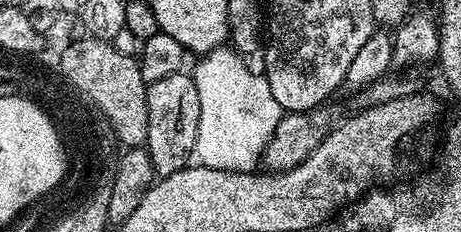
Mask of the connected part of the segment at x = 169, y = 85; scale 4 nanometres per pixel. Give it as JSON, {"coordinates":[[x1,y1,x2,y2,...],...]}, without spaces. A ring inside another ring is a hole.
{"coordinates":[[185,71,168,74,146,90,148,102,148,138,145,147,152,158,152,166,159,177,176,174,187,167,196,146,196,134,200,130,200,94,196,94,193,75]]}

